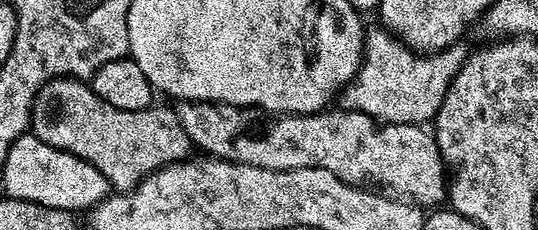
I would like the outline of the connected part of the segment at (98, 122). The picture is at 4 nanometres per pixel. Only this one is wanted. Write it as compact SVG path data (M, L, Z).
M71 77L49 79L40 86L32 102L30 131L54 149L69 151L74 157L85 159L90 165L96 166L106 177L111 190L116 193L133 191L142 180L160 167L189 158L194 147L186 135L186 129L182 127L182 121L178 121L171 106L153 105L141 111L114 109L114 105L106 105L106 101L102 101L102 97L98 97L98 93L94 93L87 82Z

